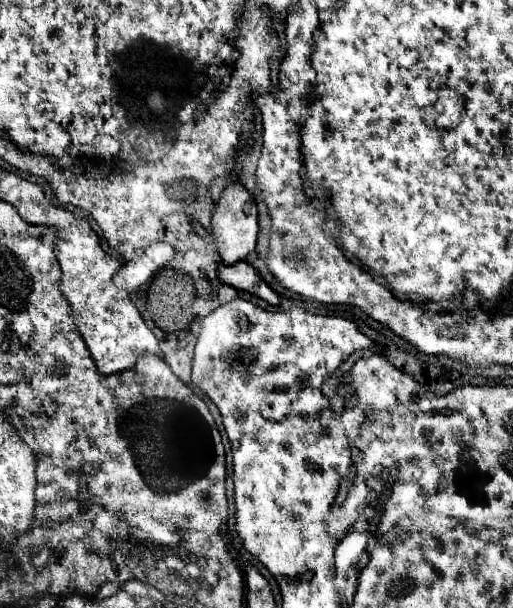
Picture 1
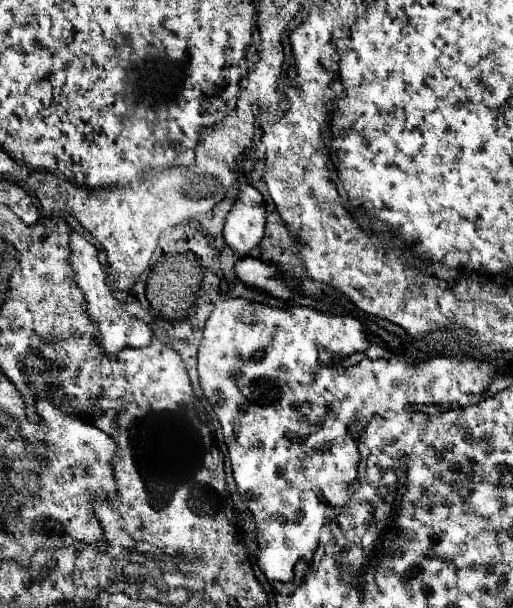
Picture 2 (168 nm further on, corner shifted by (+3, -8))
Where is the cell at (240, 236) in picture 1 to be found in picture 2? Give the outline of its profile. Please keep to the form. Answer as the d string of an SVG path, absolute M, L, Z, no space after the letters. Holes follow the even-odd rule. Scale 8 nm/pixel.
M243 185L239 199L227 213L223 237L229 247L245 257L253 247L259 245L265 231L265 203L261 193L253 185Z

